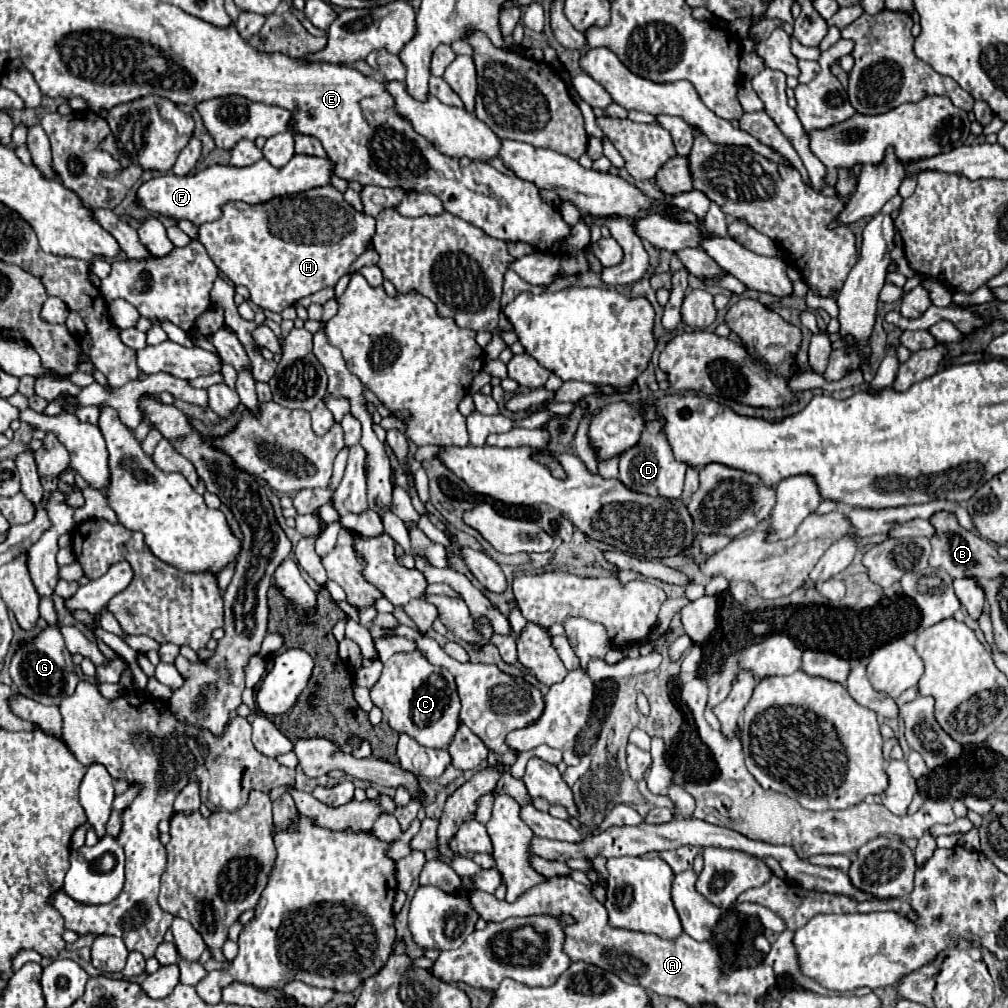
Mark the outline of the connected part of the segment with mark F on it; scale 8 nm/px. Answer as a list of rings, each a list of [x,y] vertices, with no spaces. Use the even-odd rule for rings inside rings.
[[[294,154],[294,158],[284,168],[274,168],[270,162],[258,160],[256,164],[244,166],[244,168],[236,168],[230,164],[226,166],[214,164],[188,176],[160,174],[156,178],[150,178],[138,188],[136,204],[140,208],[146,208],[148,212],[168,216],[174,220],[190,220],[192,224],[200,226],[204,222],[218,220],[222,216],[222,206],[234,200],[240,200],[246,204],[264,204],[278,196],[298,194],[318,186],[326,186],[330,182],[332,166],[334,164],[328,158]]]

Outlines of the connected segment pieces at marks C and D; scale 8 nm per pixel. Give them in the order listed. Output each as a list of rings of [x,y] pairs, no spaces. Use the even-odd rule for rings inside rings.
[[[418,648],[390,656],[384,664],[380,680],[370,690],[370,696],[374,706],[382,710],[384,720],[392,730],[412,736],[426,748],[446,748],[460,724],[460,700],[454,676],[446,668],[430,664]]]
[[[654,418],[644,424],[638,444],[622,452],[618,478],[636,492],[646,492],[650,496],[664,496],[664,498],[680,498],[686,468],[688,466],[684,462],[678,462],[672,454],[672,446],[668,444],[668,438],[664,434],[664,422]]]

